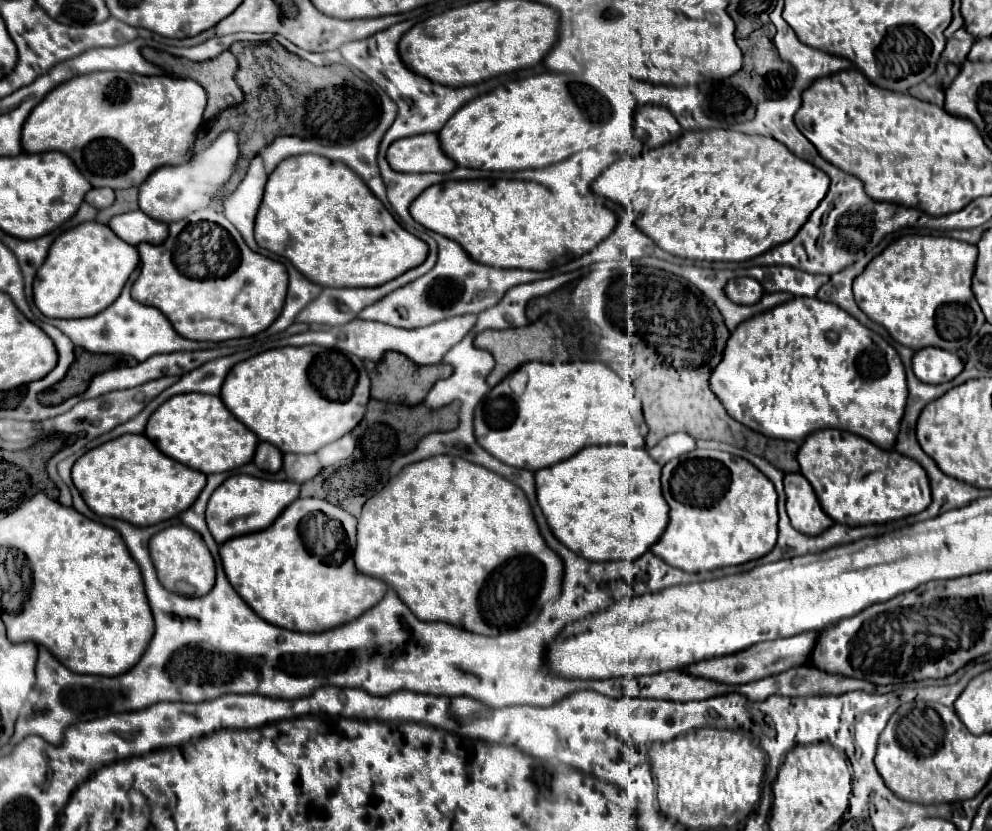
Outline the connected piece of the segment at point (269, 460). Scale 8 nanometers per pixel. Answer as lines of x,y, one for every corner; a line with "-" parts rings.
260,443
254,455
254,463
264,471
276,473
282,467
282,451
270,443

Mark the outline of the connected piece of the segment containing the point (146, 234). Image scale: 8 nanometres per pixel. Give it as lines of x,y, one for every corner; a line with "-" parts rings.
142,211
116,215
110,219
108,227
118,237
122,237
122,241
126,241
130,245
138,245
138,243
160,245
168,237
168,225
148,217

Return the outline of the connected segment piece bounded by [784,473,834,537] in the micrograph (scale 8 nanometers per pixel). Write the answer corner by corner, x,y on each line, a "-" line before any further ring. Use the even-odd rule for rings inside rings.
786,473
784,489
788,497
786,511
794,529
814,537
822,533
822,529
828,529
830,525
834,525
834,521
818,505
814,489
806,481
806,477
802,477
800,473

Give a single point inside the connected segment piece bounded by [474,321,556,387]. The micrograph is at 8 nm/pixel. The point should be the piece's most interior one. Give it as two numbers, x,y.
511,348

